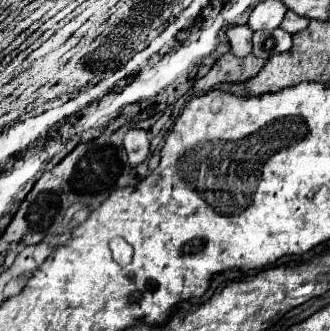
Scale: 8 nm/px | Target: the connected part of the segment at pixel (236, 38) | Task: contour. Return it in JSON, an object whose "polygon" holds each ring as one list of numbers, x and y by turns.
{"polygon":[[245,24,245,26,233,26,227,30,229,42,231,42,231,52,235,56,247,56,251,54,251,36,253,30]]}

